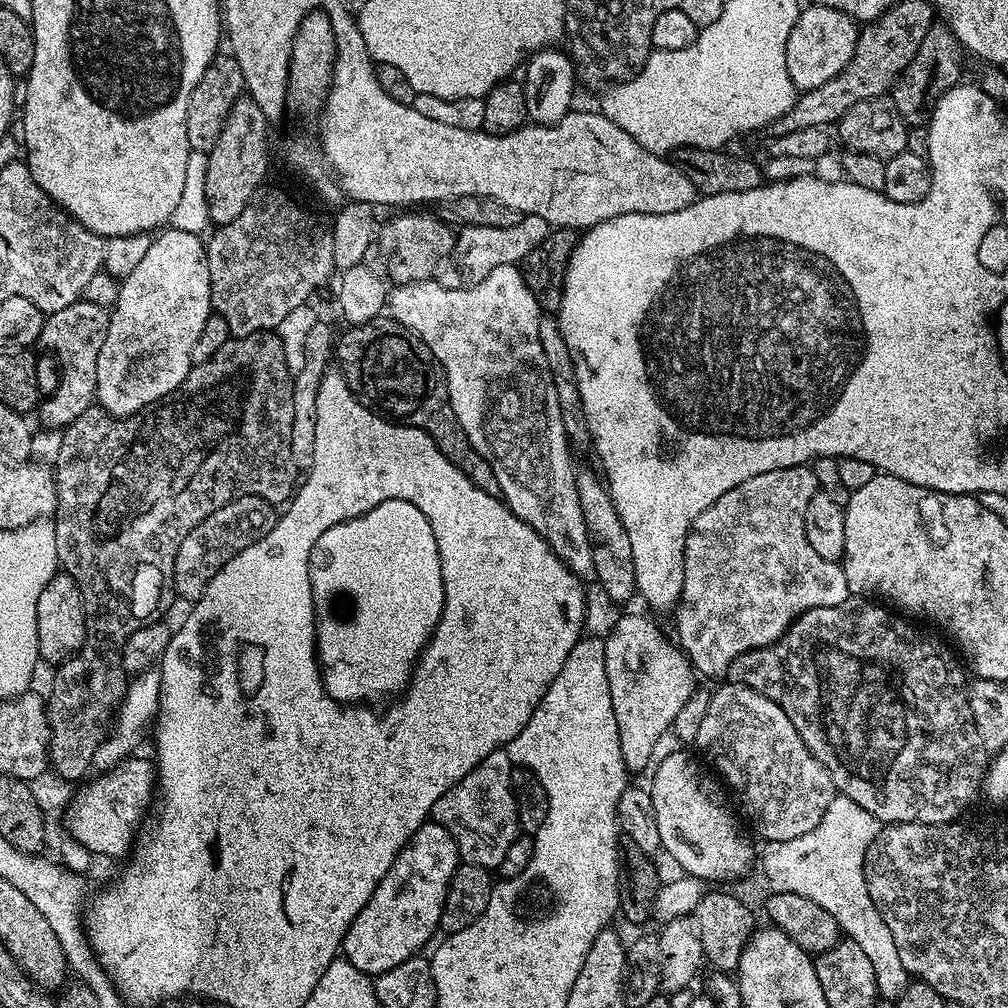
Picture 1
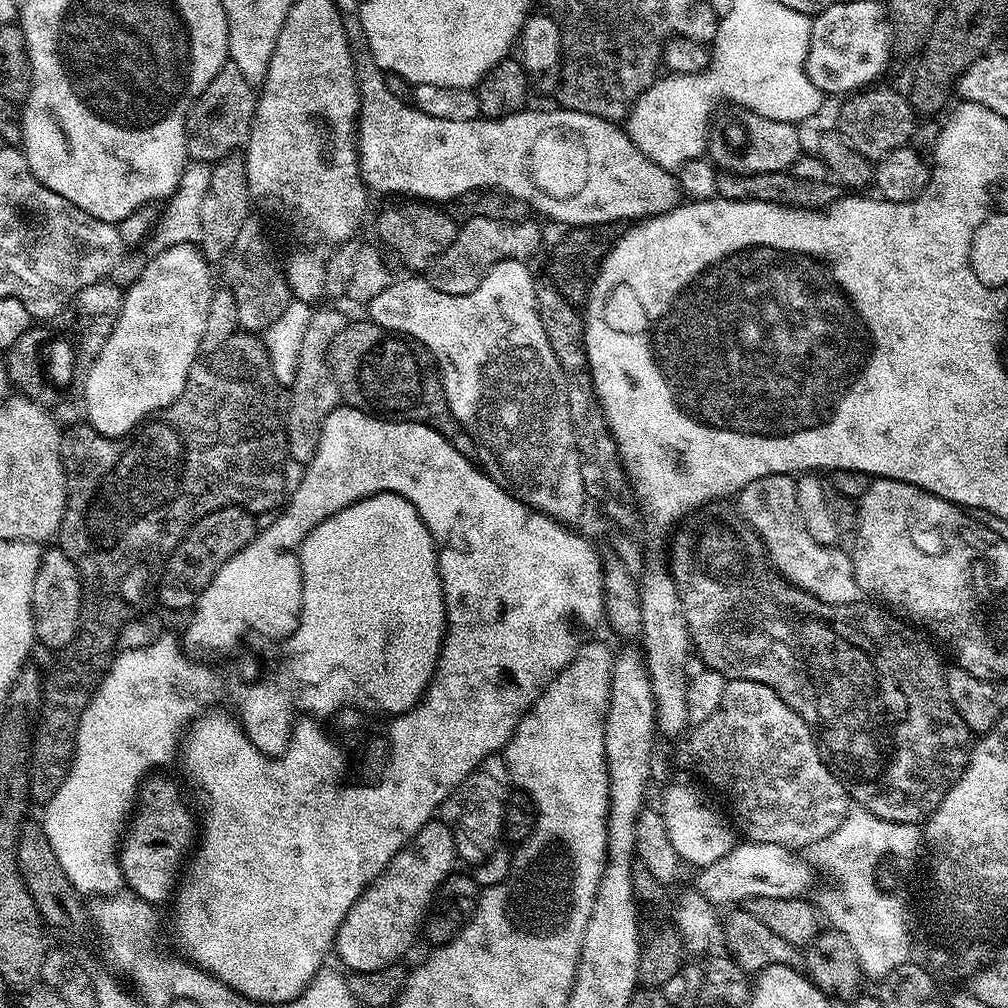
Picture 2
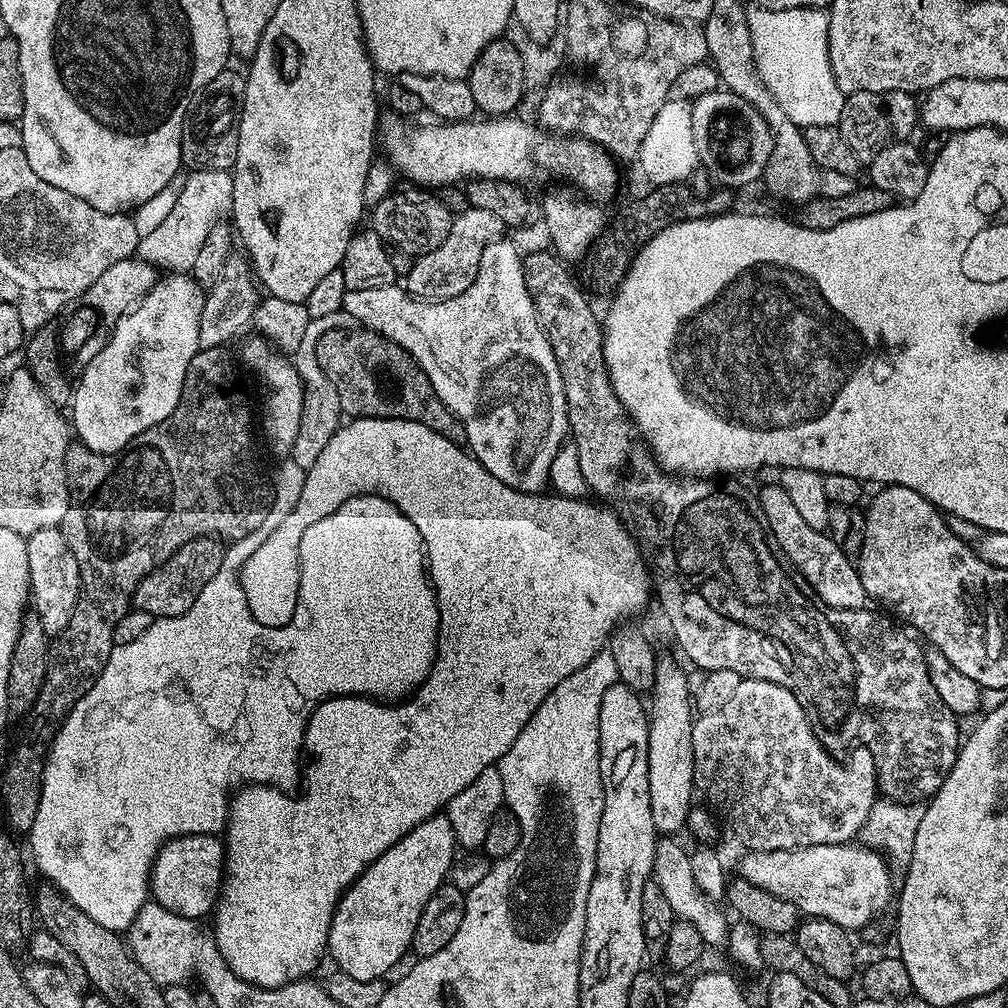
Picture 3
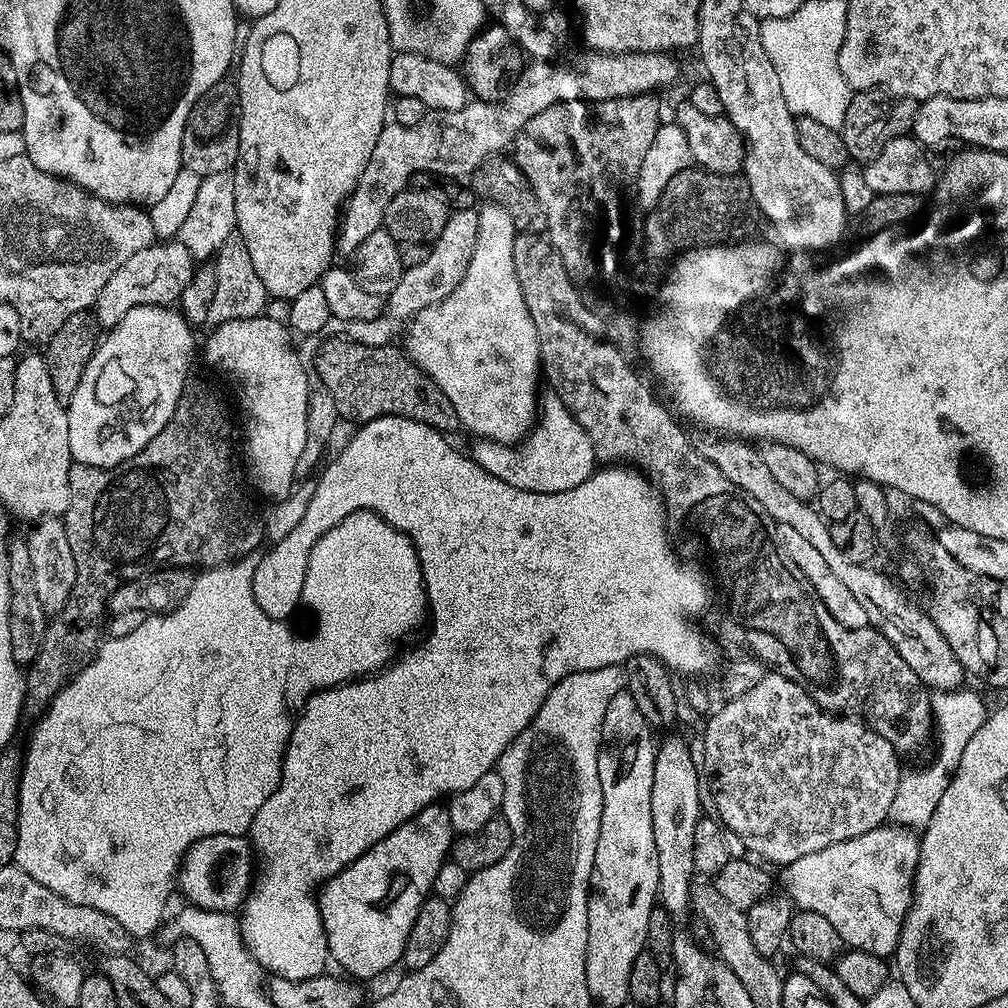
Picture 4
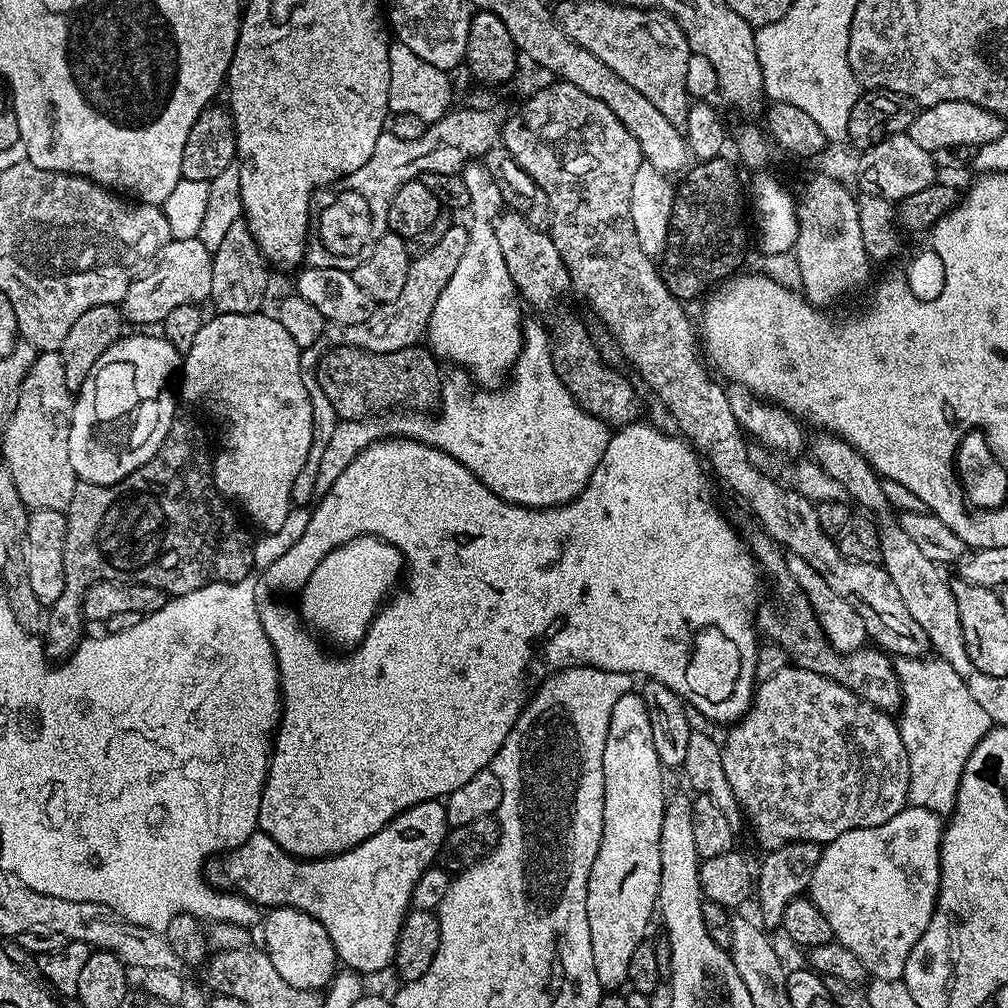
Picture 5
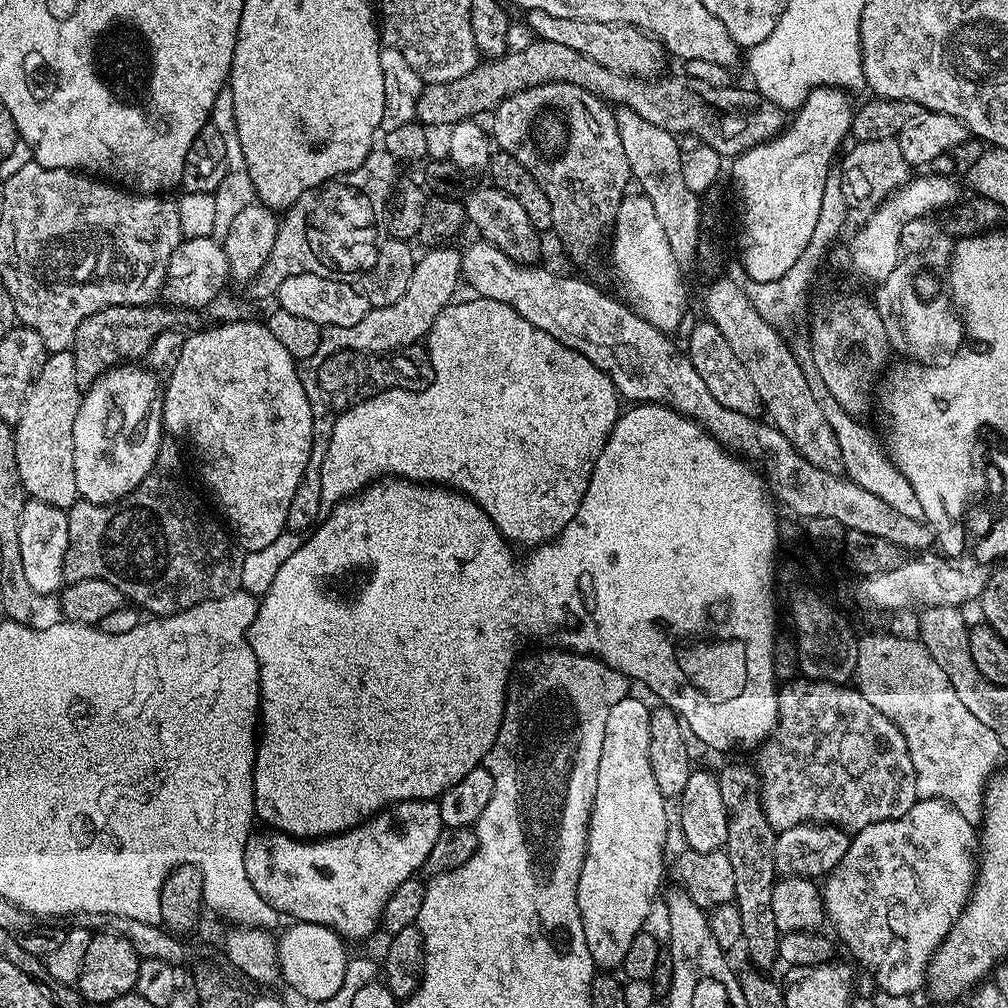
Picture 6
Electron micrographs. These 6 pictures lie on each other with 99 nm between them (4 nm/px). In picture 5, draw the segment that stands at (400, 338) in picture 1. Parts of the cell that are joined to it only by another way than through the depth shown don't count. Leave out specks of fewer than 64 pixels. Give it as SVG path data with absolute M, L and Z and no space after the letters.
M344 342L328 348L321 357L316 368L317 386L326 394L340 420L372 418L377 415L375 412L384 412L387 408L424 414L435 409L442 400L439 367L436 357L424 346L393 353L371 353Z

